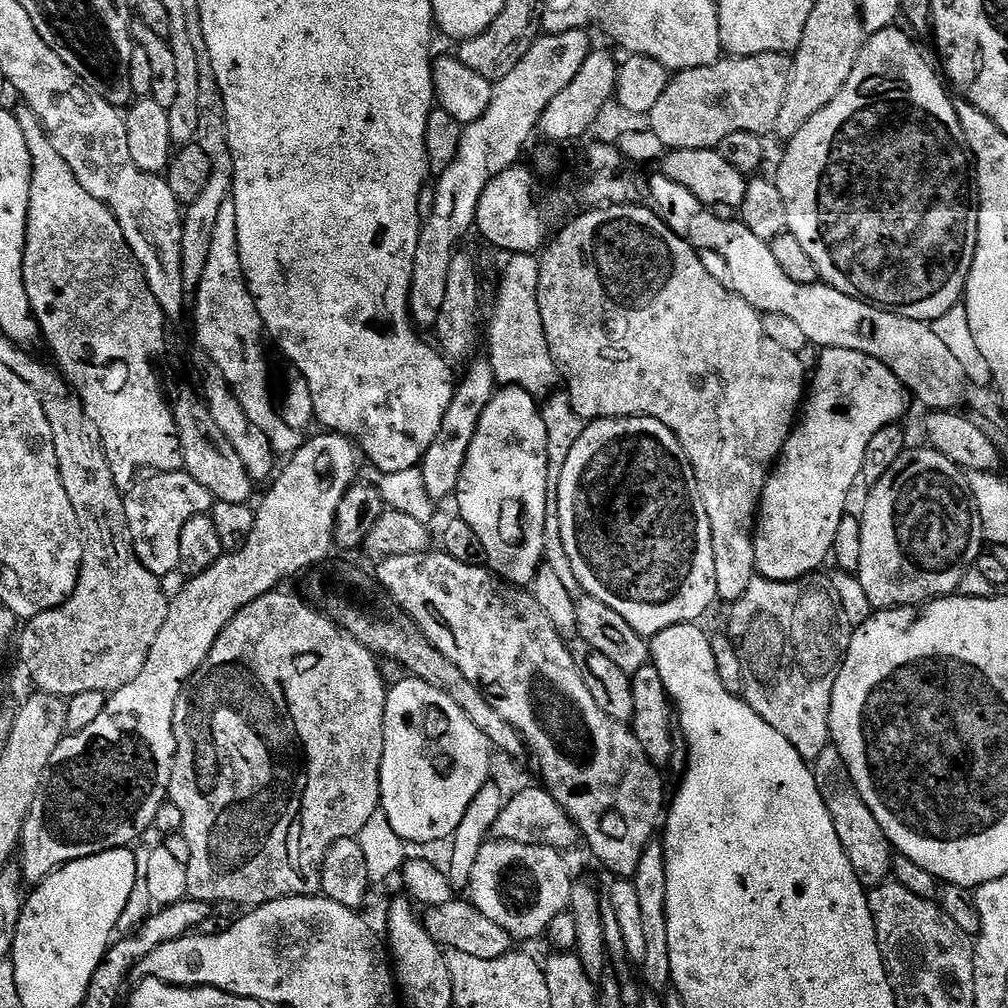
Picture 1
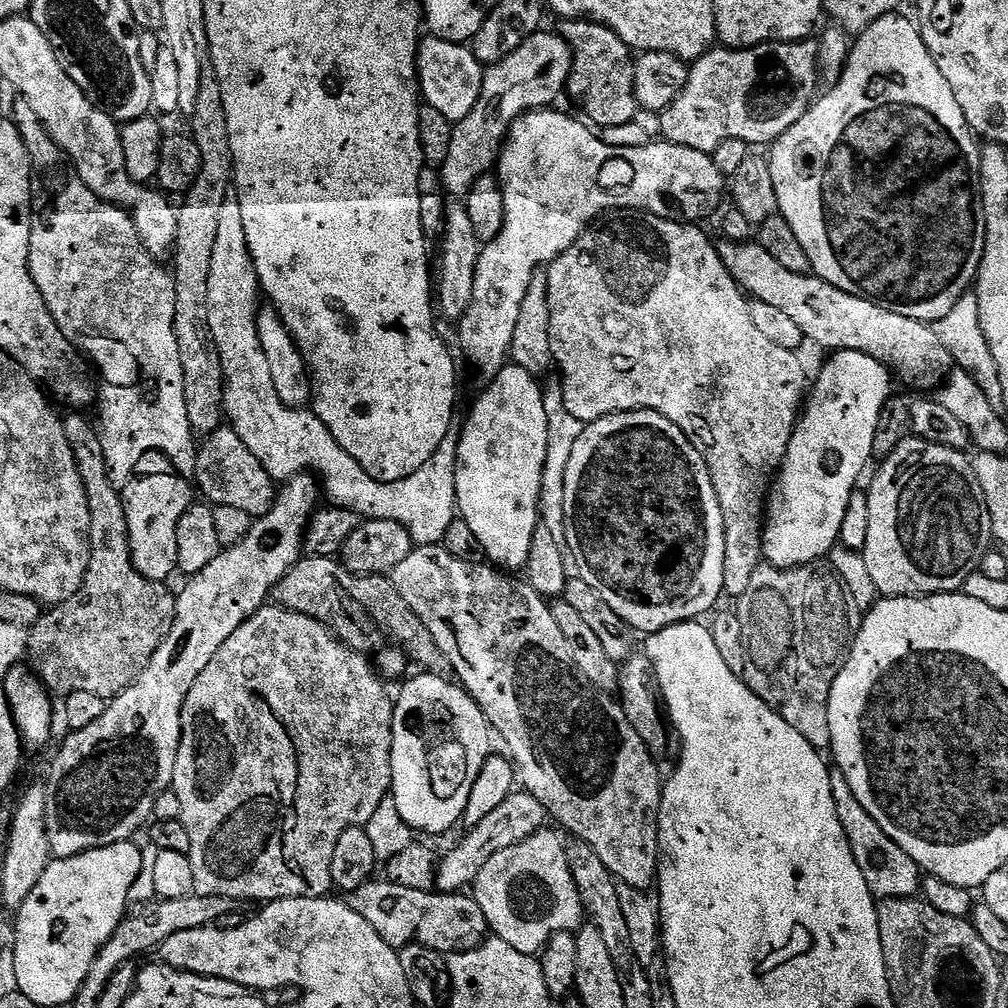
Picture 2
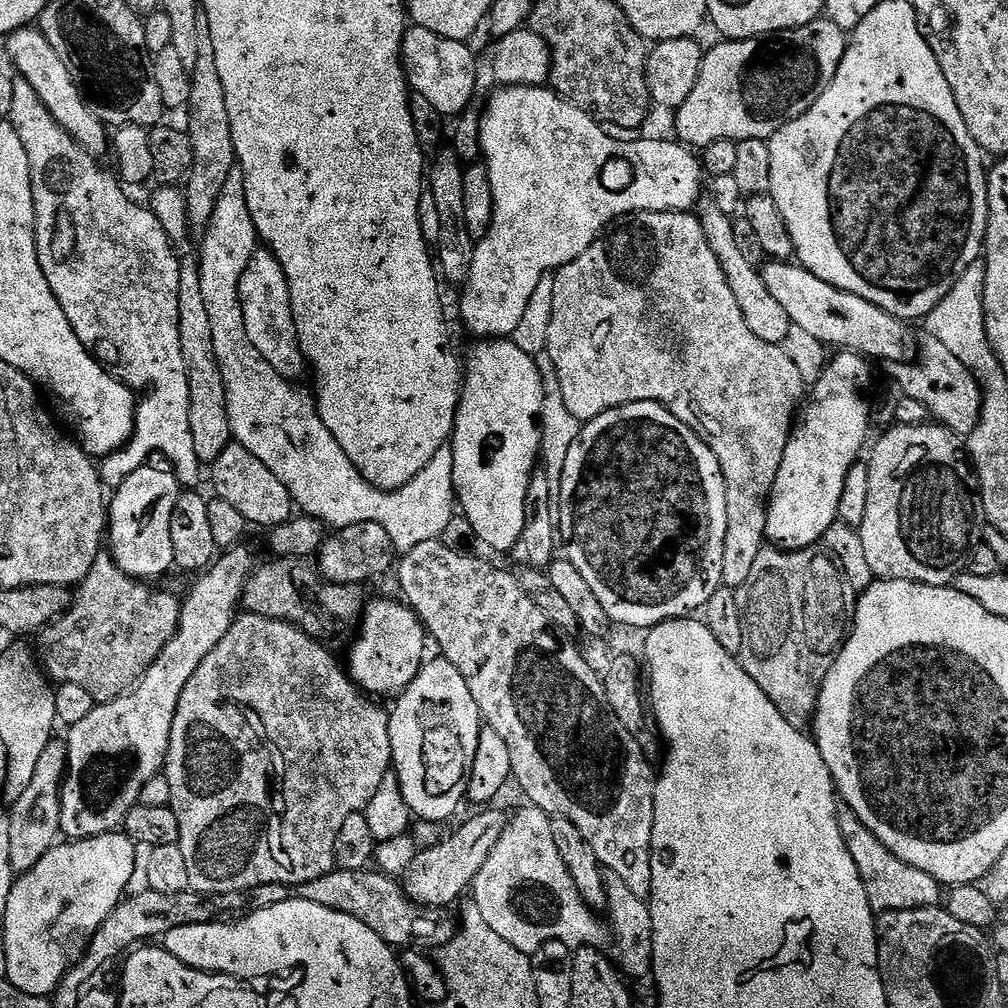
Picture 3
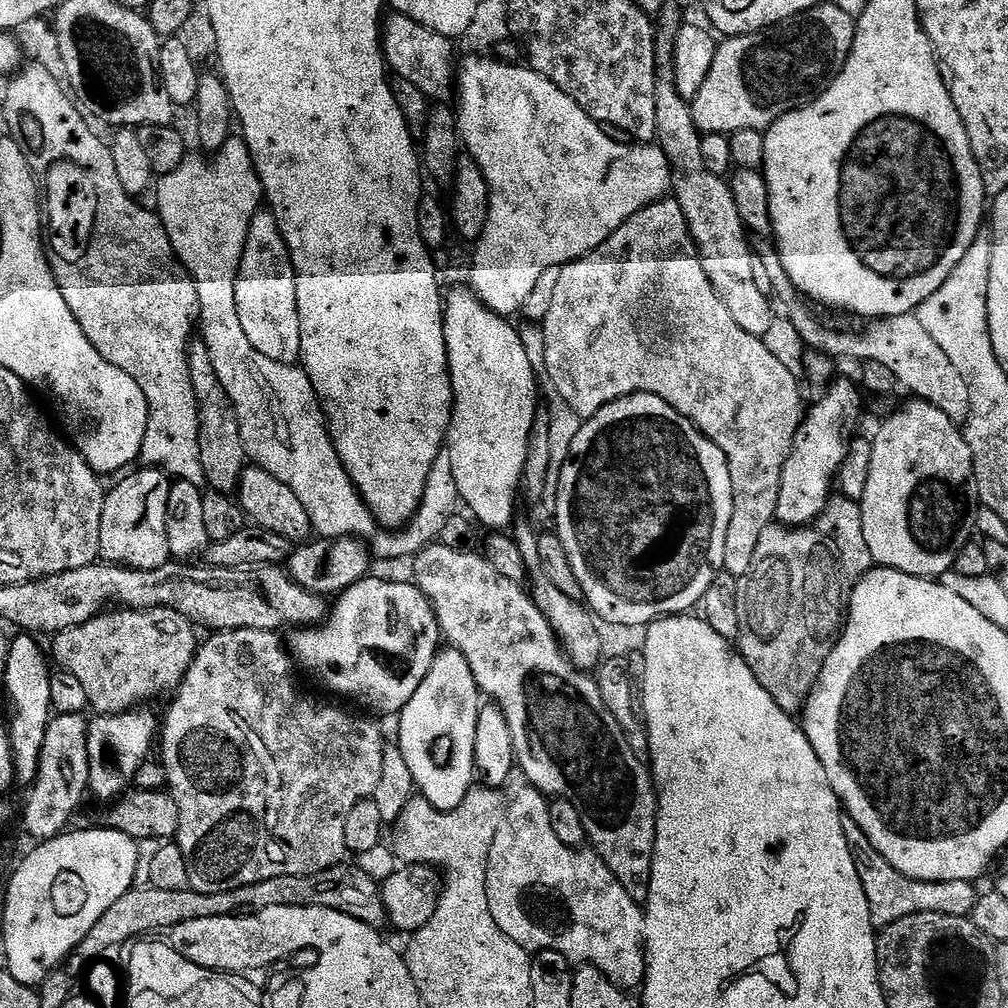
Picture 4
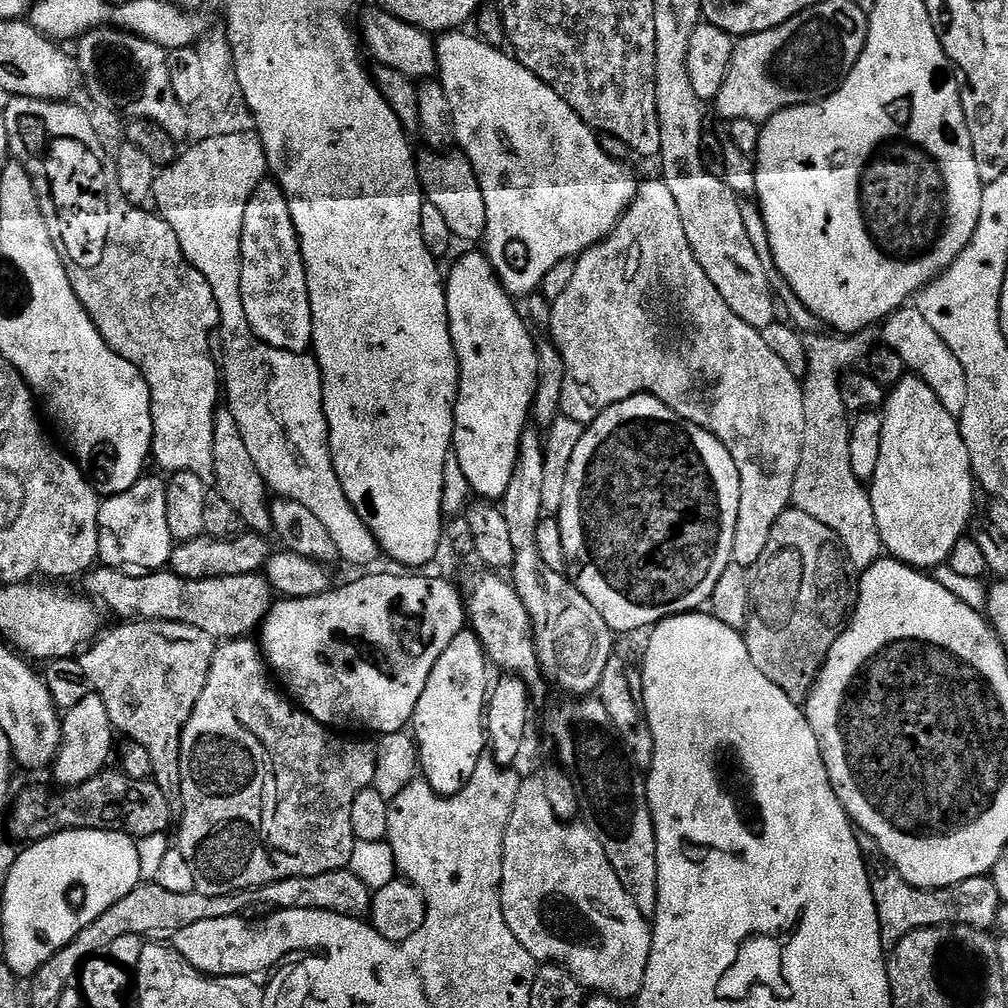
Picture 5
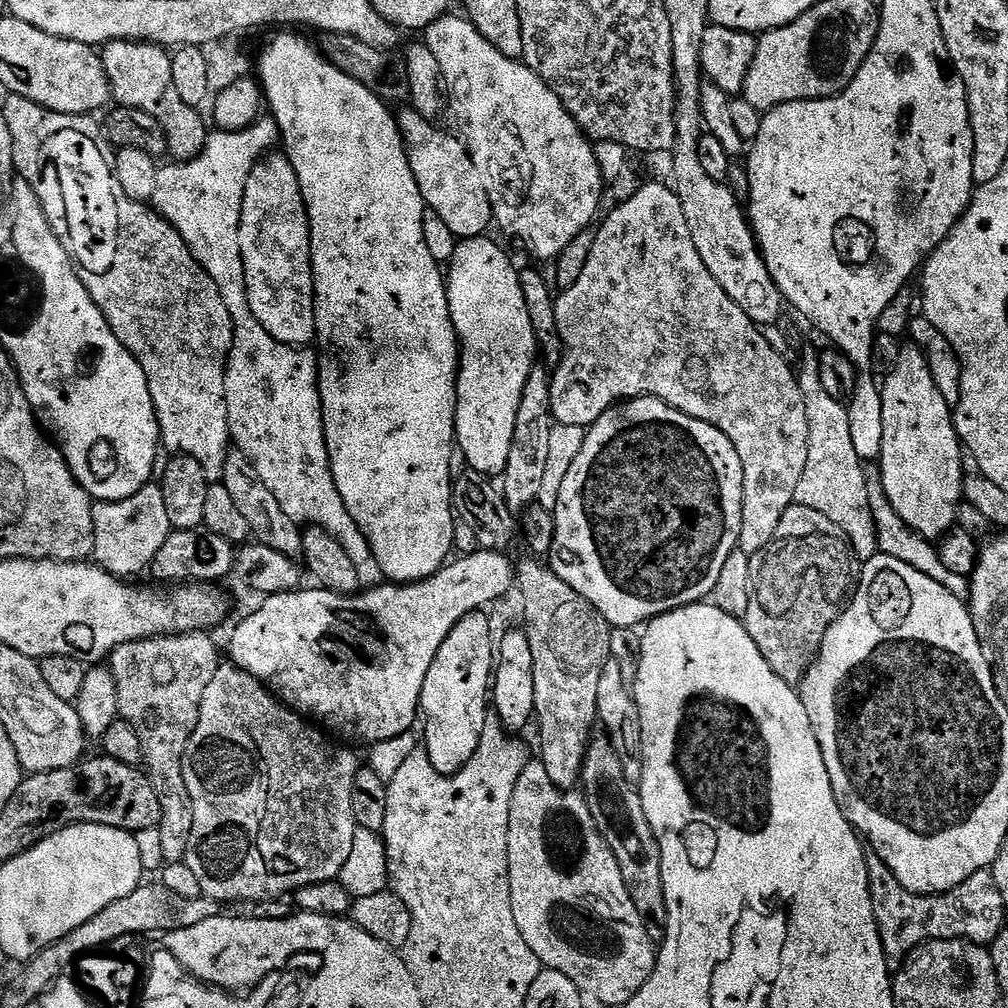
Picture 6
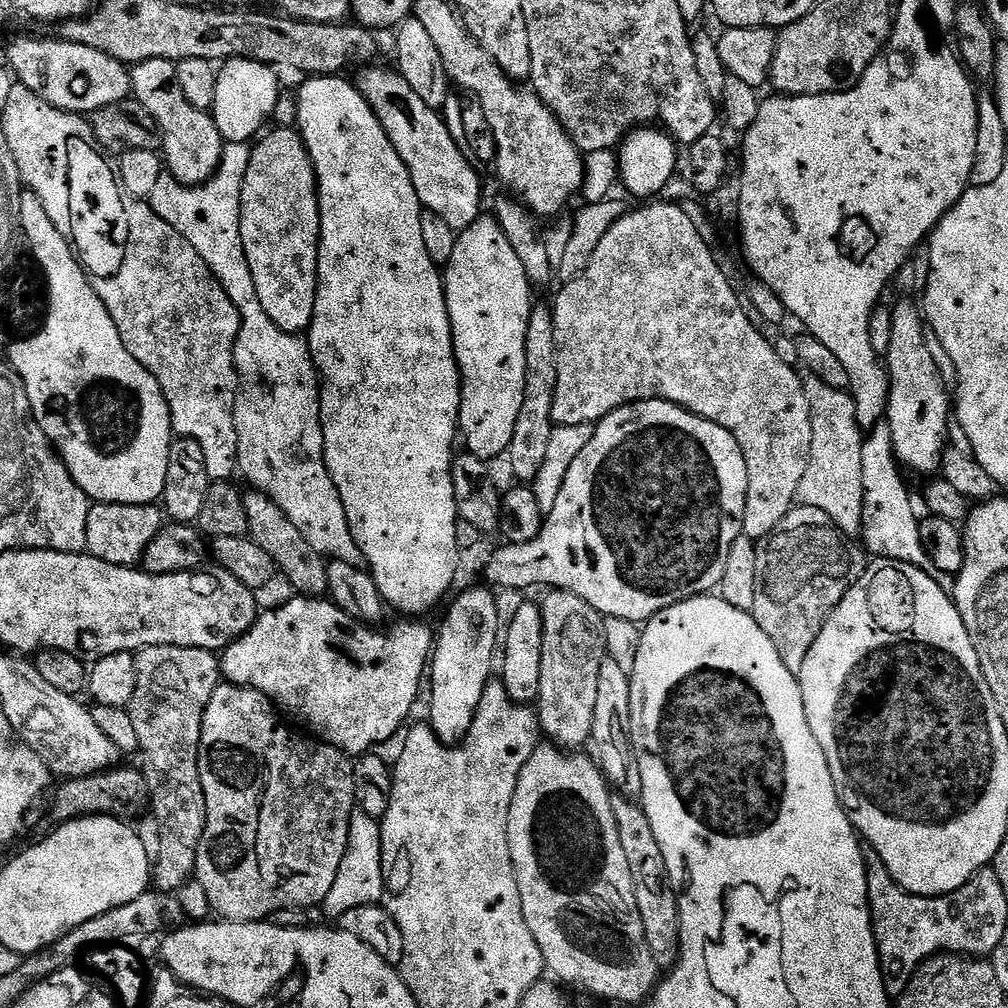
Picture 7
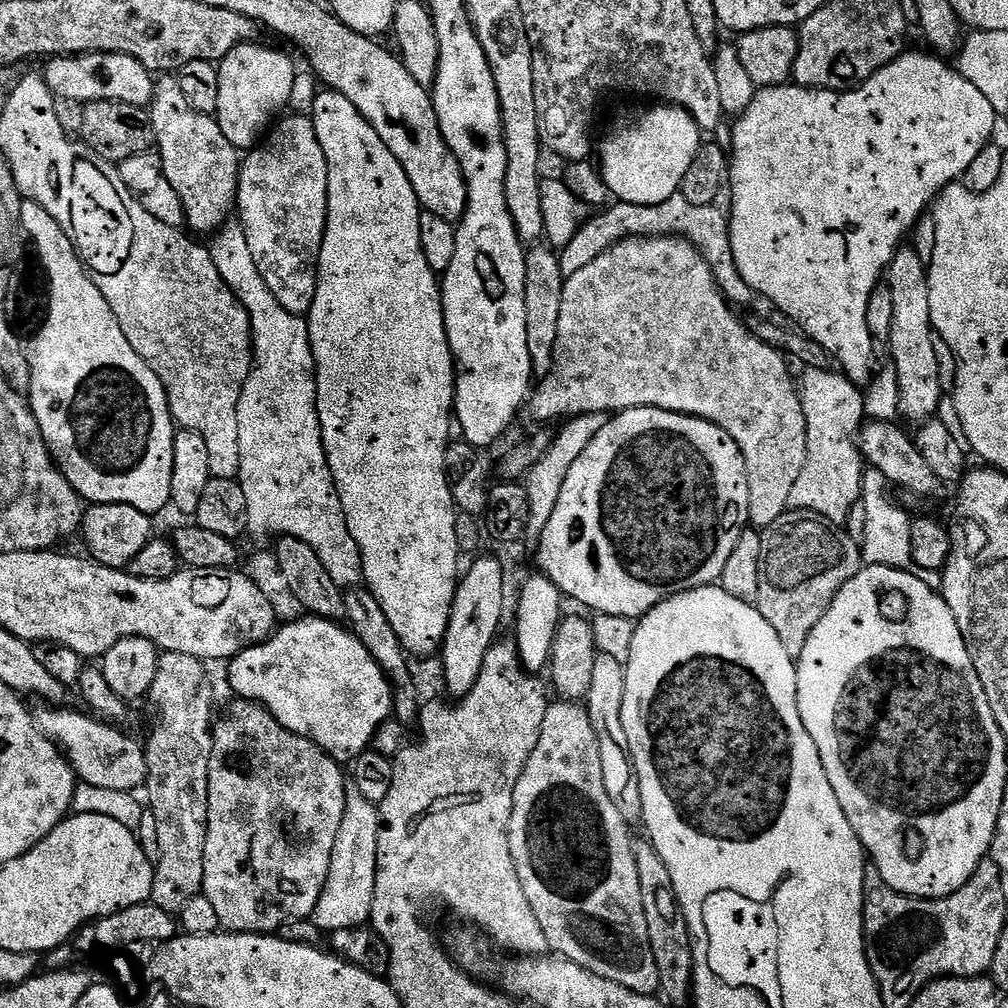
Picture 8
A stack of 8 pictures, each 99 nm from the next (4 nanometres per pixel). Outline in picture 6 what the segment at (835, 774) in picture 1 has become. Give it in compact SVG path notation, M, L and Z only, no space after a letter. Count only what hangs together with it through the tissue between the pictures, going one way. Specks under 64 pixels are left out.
M871 846L865 847L864 857L870 902L874 906L874 918L889 965L899 965L919 944L928 940L969 940L971 944L990 946L1006 926L1006 905L1002 902L1002 894L998 894L998 882L994 882L991 871L970 874L966 882L948 892L917 896L915 892L906 890L898 878L894 878L886 862L882 862Z

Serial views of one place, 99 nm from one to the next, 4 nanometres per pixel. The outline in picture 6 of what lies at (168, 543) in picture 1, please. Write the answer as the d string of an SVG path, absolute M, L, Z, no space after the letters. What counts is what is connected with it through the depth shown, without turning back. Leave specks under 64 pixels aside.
M150 482L138 494L125 500L106 500L93 503L94 546L92 556L95 563L105 568L111 576L136 578L139 572L151 569L162 542L173 532L170 518L166 514L166 498L159 483Z

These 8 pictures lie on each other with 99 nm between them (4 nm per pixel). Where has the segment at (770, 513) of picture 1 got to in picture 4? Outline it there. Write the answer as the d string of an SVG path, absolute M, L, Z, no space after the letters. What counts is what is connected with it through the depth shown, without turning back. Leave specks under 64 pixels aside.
M837 379L824 400L807 409L796 436L796 445L784 468L783 484L776 507L776 520L790 528L812 526L820 519L834 492L840 467L850 447L848 423L860 412L860 396L848 380Z

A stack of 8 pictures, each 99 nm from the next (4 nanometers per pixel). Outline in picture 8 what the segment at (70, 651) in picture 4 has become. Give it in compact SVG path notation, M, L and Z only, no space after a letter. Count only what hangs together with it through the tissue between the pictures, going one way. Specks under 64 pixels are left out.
M165 652L146 697L157 716L144 749L148 763L146 804L156 823L160 851L152 873L151 903L173 914L179 914L190 898L204 891L208 771L214 727L212 684L204 668L205 661L190 654Z

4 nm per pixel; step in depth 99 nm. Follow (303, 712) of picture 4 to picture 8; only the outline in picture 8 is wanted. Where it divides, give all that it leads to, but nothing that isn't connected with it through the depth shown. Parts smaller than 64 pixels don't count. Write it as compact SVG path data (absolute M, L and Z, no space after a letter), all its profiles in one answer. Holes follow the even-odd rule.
M233 699L228 713L215 721L212 730L212 749L210 750L210 770L208 771L208 829L206 830L206 854L204 855L204 891L202 895L210 898L220 919L221 929L230 932L259 932L276 934L283 924L291 920L307 921L312 915L314 906L318 906L318 898L322 898L322 890L326 886L326 878L330 874L330 858L334 850L334 842L338 829L342 827L342 814L346 814L346 794L350 787L341 761L326 754L305 736L286 730L272 717L267 710L254 700ZM284 824L292 824L294 837L288 836Z

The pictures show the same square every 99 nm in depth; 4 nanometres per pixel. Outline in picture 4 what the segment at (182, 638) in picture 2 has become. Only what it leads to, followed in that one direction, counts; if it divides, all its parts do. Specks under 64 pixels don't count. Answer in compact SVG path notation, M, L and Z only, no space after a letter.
M133 710L131 712L119 712L118 714L114 714L113 716L102 716L97 715L95 717L96 721L93 719L91 723L88 725L88 744L89 744L89 752L91 754L91 768L90 768L90 778L88 779L88 792L91 795L96 795L98 799L105 800L105 802L111 802L121 796L124 795L125 792L129 791L135 785L136 775L138 774L138 770L142 767L142 765L148 763L150 757L153 755L152 752L152 743L157 743L158 740L158 716L156 720L156 716L152 712L140 712L144 710Z

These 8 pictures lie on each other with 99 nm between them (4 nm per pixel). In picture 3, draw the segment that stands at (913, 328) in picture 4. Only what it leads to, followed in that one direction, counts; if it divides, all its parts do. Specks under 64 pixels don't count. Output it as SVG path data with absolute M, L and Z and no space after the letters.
M925 335L923 339L919 341L915 359L903 364L888 364L887 375L896 380L898 386L902 386L905 396L922 402L935 423L949 428L956 436L967 438L980 421L980 383L974 378L974 374L970 374L970 370L966 370L966 366L962 366L962 362L958 362L958 358L954 358L950 350L946 350L942 342L930 335Z

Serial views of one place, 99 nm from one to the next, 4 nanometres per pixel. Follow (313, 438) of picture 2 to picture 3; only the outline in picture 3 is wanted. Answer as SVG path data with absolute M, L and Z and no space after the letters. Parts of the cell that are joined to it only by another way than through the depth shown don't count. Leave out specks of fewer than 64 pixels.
M233 170L228 176L226 186L216 203L212 222L207 225L204 234L204 245L198 251L202 294L206 298L206 310L210 314L210 327L214 329L214 354L218 354L226 386L228 421L235 443L250 450L250 454L254 454L254 458L258 458L258 462L262 462L262 466L266 466L266 470L270 470L270 474L274 474L274 478L278 478L278 482L282 482L282 486L290 490L295 507L303 515L313 516L329 529L358 526L358 522L378 522L378 526L382 526L382 530L390 534L392 545L400 554L414 550L414 546L422 546L422 542L441 539L448 525L448 517L457 503L454 466L450 462L433 462L427 464L405 488L397 488L394 492L376 488L357 470L354 462L346 458L346 450L338 446L334 434L326 430L313 393L303 392L296 388L300 386L293 381L282 378L282 374L278 374L278 370L274 370L274 366L270 366L270 362L266 362L266 358L262 358L258 350L254 350L246 334L246 322L242 318L240 305L240 279L258 247L254 218L250 216L248 202L244 197L243 172Z

